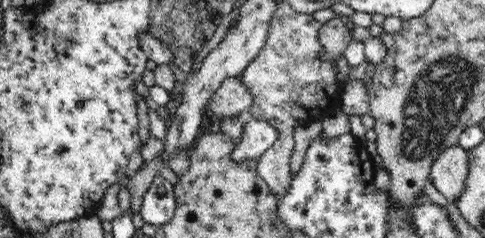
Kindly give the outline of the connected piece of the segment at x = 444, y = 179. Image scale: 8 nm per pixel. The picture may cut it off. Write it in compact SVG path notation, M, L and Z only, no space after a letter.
M461 145L445 149L433 163L431 183L449 201L457 201L465 193L465 179L469 175L469 151Z

